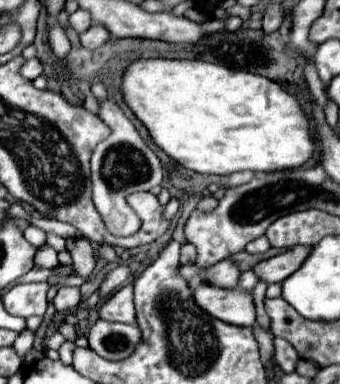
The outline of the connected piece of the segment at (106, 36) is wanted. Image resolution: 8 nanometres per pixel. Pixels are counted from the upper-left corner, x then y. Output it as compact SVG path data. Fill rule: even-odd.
M94 23L88 31L84 31L84 33L80 35L80 41L82 41L82 45L84 45L86 49L102 47L102 45L106 45L110 39L112 39L110 31L108 31L108 29L104 29L104 27L102 27L102 25L98 25L98 23Z

